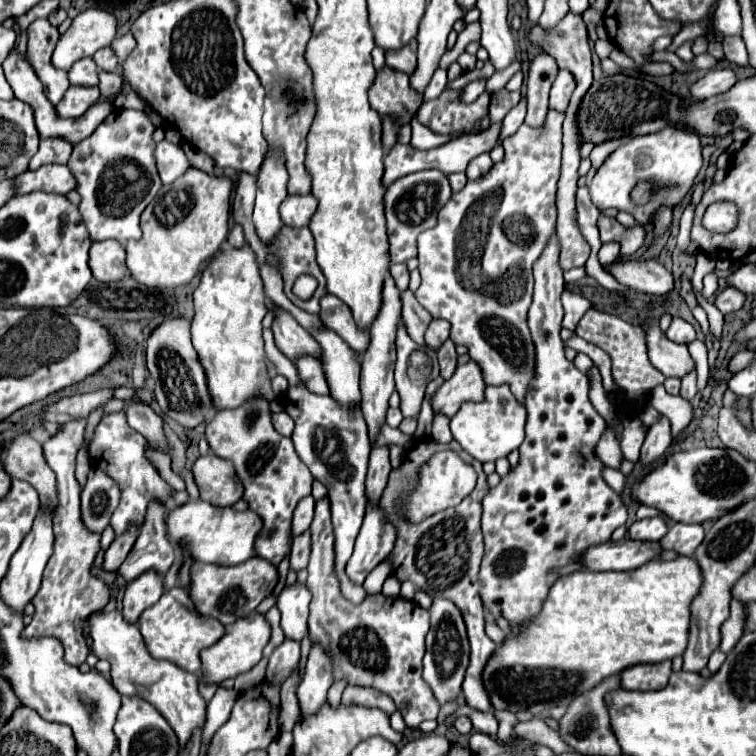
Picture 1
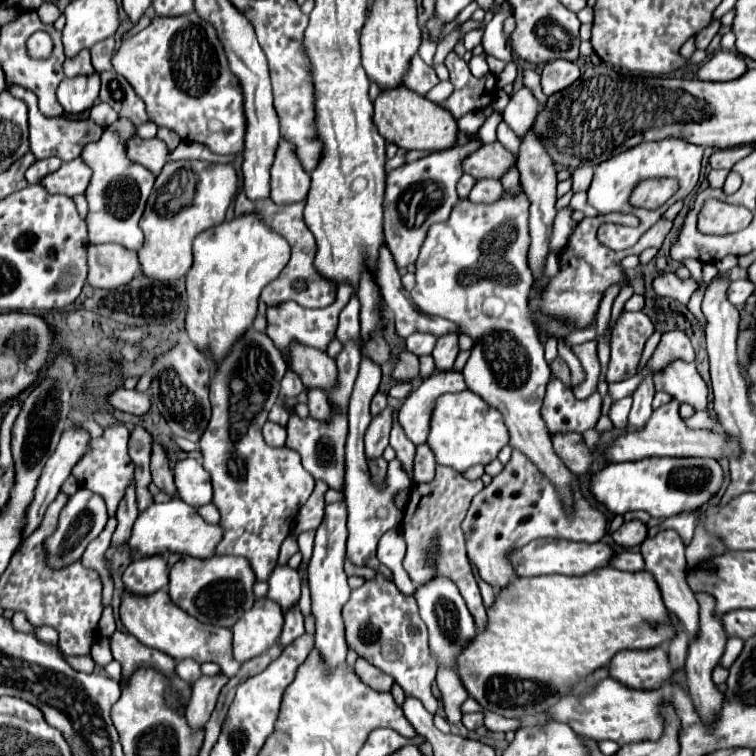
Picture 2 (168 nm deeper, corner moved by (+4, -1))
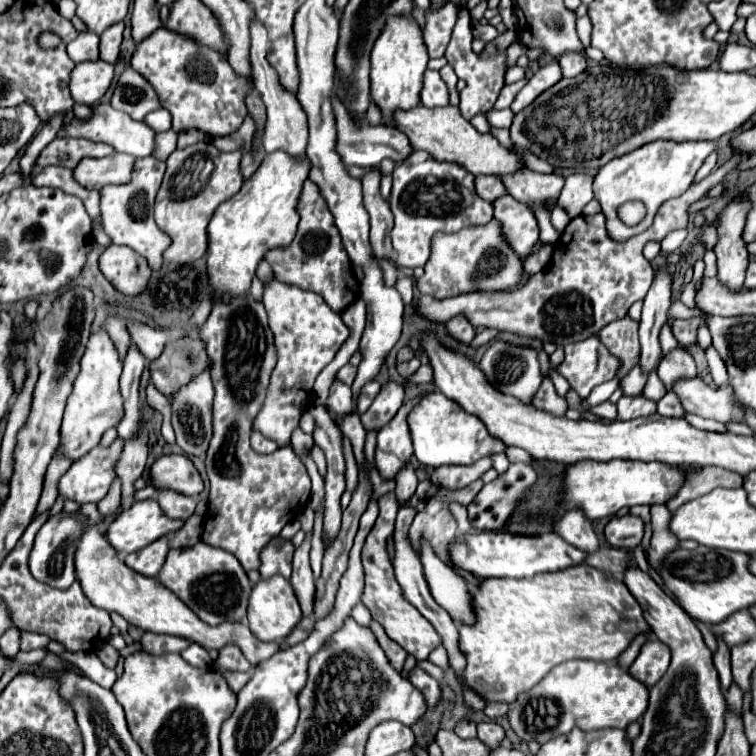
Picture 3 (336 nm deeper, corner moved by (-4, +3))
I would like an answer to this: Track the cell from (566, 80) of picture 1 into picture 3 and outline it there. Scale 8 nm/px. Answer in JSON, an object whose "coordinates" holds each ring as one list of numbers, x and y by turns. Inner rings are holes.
{"coordinates":[[566,53,558,59,562,77,576,77,586,69,586,57,582,53]]}

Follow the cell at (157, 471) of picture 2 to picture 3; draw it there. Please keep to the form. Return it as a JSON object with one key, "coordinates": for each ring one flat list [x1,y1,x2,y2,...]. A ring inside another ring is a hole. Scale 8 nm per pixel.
{"coordinates":[[160,489,156,493,156,499,164,513,174,519,188,519,196,509,196,499,186,497,184,493,174,493,172,489]]}

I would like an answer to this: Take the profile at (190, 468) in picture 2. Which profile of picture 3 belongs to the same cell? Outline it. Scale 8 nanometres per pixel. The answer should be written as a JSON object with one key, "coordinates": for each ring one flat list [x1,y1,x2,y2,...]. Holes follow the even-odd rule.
{"coordinates":[[164,455,160,457,152,469,152,483,156,489,160,487,170,487,186,495,200,495,204,491,204,481,194,467,194,463,186,455]]}

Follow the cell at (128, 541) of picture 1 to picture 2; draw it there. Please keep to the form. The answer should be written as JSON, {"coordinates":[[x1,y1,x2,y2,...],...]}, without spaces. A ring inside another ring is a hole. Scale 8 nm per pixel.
{"coordinates":[[134,483,126,489,126,495,122,497,118,511,116,511,116,519,118,519,118,527,114,531,112,543,114,545,124,545,126,537,130,537,130,529,134,525,134,517,138,515,138,505,136,505,136,489]]}

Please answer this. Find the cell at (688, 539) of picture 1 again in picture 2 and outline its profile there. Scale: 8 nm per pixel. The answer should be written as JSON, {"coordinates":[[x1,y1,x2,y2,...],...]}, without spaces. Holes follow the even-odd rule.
{"coordinates":[[672,529,658,531,654,537,646,539,640,545,640,553,644,557,644,571,652,573,652,577,654,577,660,593,662,593,664,605,680,617,680,621,684,623,684,629,686,629,686,633,688,633,690,639,698,637,698,601,696,601,694,593,690,593,690,587,686,585,684,543,678,537,678,533,672,531]]}

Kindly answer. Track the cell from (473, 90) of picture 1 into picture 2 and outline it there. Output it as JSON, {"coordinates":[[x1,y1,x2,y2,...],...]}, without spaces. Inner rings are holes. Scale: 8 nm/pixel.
{"coordinates":[[482,53,482,55,476,55,476,57,472,57,472,59,470,59,468,67,470,67,470,71,472,71,472,75,474,75,474,77,484,77,484,75,488,73,486,57,488,57,488,53]]}

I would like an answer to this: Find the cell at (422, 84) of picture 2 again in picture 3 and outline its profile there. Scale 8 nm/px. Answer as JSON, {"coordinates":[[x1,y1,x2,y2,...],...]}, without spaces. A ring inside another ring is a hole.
{"coordinates":[[428,69,424,73,424,87,422,87,422,105,426,107,438,107,438,105,448,105,448,89,446,83,442,81,438,71]]}

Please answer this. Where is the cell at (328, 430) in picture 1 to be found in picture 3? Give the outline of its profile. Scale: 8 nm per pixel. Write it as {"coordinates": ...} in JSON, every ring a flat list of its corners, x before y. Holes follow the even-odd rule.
{"coordinates":[[347,363,346,365,344,365,344,367,342,367,342,369,337,372,336,378,351,386,356,377,356,373,357,368,354,367,354,365]]}

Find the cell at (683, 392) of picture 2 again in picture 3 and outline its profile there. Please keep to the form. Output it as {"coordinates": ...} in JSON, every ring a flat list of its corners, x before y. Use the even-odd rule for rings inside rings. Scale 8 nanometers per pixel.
{"coordinates":[[682,377,682,381,676,381,672,385,672,391,678,395,682,407,688,413,714,419,720,423,726,421,742,421,742,411,734,403,734,395,730,387,712,389,704,383,702,377]]}

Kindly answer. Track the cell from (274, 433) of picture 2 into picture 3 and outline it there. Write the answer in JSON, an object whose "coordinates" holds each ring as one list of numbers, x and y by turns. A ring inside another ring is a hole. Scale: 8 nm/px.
{"coordinates":[[252,433,252,449,256,453,274,453,278,447,268,437,262,437,262,433]]}

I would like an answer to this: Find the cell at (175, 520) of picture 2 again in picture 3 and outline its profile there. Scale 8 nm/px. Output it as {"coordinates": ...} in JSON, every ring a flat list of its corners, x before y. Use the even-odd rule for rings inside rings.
{"coordinates":[[146,499,136,501,128,511,120,511,114,517,106,537,116,551,134,553,150,545,150,541,158,541,158,537,166,537,182,527,184,521,166,517,156,499]]}

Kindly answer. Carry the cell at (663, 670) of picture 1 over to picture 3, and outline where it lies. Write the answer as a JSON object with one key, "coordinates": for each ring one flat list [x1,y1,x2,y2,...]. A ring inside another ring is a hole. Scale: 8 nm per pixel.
{"coordinates":[[650,639,642,645,636,661,630,665,630,675,646,687,654,687,670,665,670,649,658,639]]}

